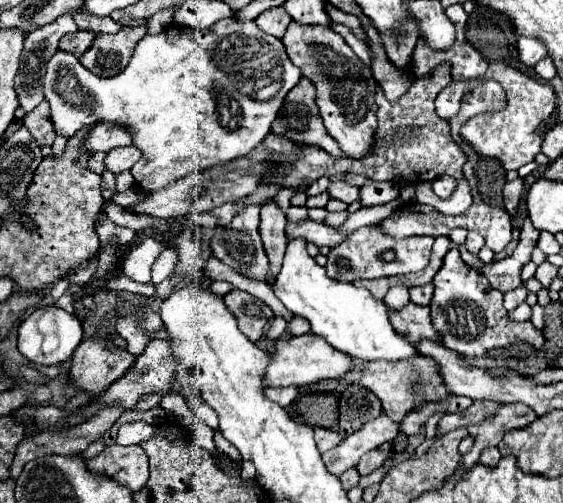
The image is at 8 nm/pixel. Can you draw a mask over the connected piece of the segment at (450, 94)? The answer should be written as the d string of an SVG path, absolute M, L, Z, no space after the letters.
M452 81L450 85L446 85L436 97L436 113L444 119L450 119L452 115L456 115L460 111L464 93L476 85L478 85L478 81L468 81L468 83L454 83Z

